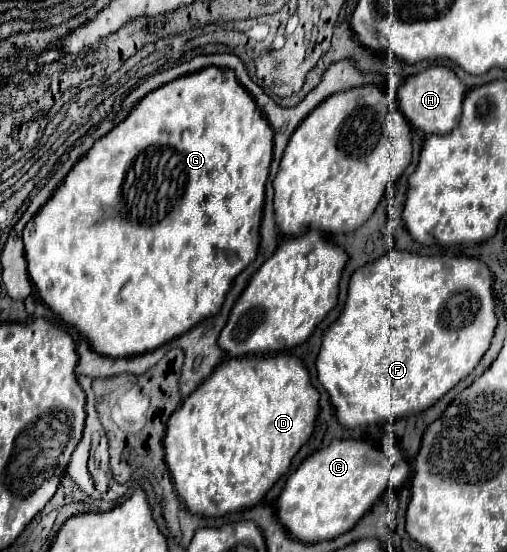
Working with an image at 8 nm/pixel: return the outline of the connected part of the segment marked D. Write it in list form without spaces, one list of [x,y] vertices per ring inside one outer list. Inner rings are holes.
[[[279,353],[279,355],[249,355],[249,357],[235,357],[235,359],[227,359],[223,361],[183,403],[181,407],[171,415],[169,425],[167,425],[167,435],[163,439],[165,445],[165,461],[169,463],[171,469],[171,477],[175,483],[175,491],[181,497],[181,501],[187,505],[187,509],[191,509],[191,513],[203,515],[203,517],[221,517],[227,513],[235,513],[241,509],[247,509],[251,505],[257,505],[265,493],[279,481],[279,477],[289,469],[291,459],[295,457],[295,453],[309,441],[313,429],[315,429],[315,419],[319,415],[319,393],[317,389],[311,385],[309,373],[303,365],[303,361],[299,357],[291,357],[287,353]]]

